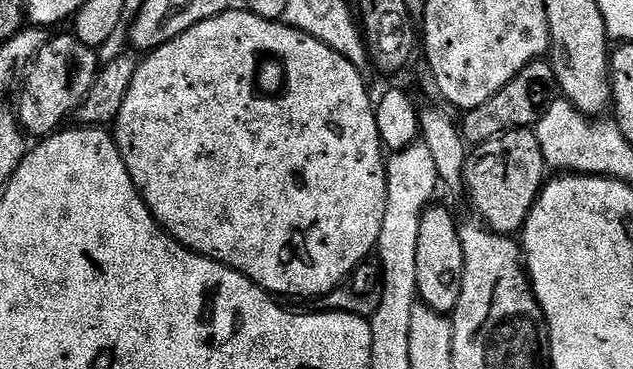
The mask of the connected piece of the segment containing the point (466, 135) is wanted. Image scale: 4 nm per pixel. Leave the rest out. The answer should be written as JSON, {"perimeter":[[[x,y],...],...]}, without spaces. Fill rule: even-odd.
{"perimeter":[[[545,58],[535,60],[518,76],[511,78],[511,82],[507,82],[507,86],[499,90],[499,94],[487,98],[483,106],[470,108],[462,115],[465,117],[459,120],[461,136],[465,139],[466,145],[476,146],[488,140],[496,140],[504,132],[516,128],[533,128],[543,118],[547,106],[551,106],[551,102],[558,99],[558,96],[559,89],[553,65]]]}

